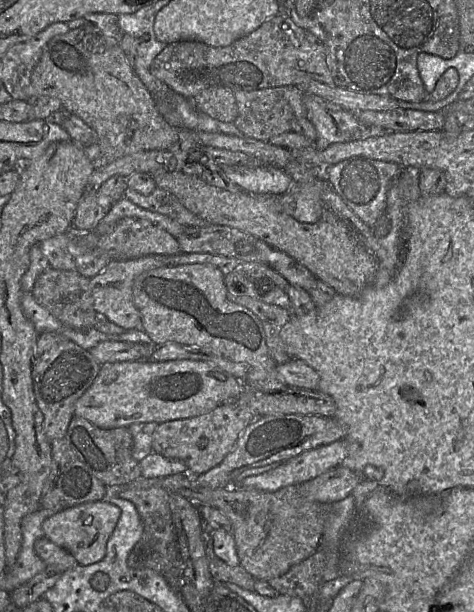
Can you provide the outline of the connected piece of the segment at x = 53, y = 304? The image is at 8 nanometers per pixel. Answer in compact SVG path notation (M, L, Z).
M49 266L38 276L32 294L37 303L46 308L63 325L85 331L95 328L98 317L90 290L90 279L76 271L58 270Z

